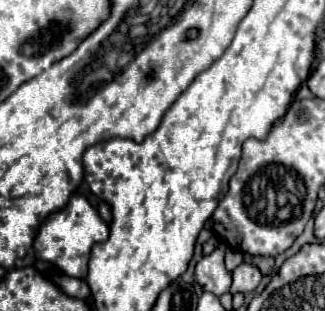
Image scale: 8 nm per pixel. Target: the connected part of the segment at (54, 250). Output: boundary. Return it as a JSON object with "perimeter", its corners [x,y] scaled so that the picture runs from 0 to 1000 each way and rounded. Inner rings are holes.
{"perimeter":[[[222,627],[222,640],[209,646],[197,678],[154,691],[129,717],[129,730],[123,730],[123,743],[105,768],[105,814],[111,814],[117,833],[166,846],[203,884],[258,897],[265,878],[271,878],[271,826],[277,826],[283,788],[314,781],[326,768],[332,768],[332,717],[271,653],[265,633]]]}

